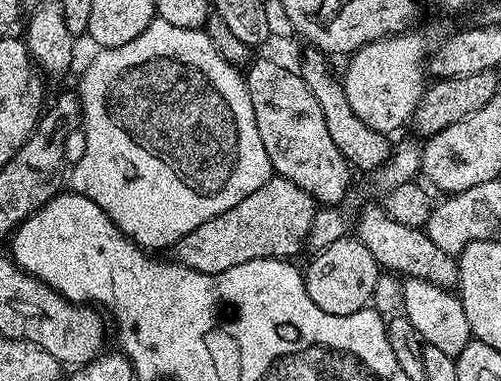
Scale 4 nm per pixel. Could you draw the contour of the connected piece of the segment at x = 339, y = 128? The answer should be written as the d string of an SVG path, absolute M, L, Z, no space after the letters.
M307 47L303 53L303 62L297 65L297 72L303 76L305 83L313 91L317 103L321 103L321 115L328 117L329 135L333 135L333 143L337 143L347 164L352 170L364 169L367 175L374 174L380 165L384 165L390 159L393 148L392 138L387 138L390 136L386 132L365 127L365 123L361 123L361 119L357 119L357 115L349 111L333 113L331 110L331 65L327 61L330 61L328 54L321 53L314 47Z

